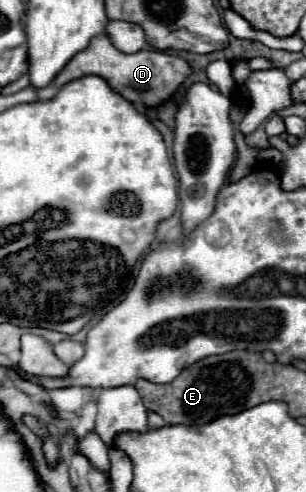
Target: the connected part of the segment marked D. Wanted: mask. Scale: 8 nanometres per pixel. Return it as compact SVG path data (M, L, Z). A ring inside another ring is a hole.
M95 36L89 48L79 52L47 88L37 90L39 100L51 100L67 82L89 74L101 76L103 80L107 80L113 92L121 94L139 110L145 110L145 108L159 108L161 104L171 100L173 94L179 90L179 86L185 82L185 78L191 74L191 66L187 60L165 54L161 50L139 50L137 54L125 54L111 44L109 36Z

